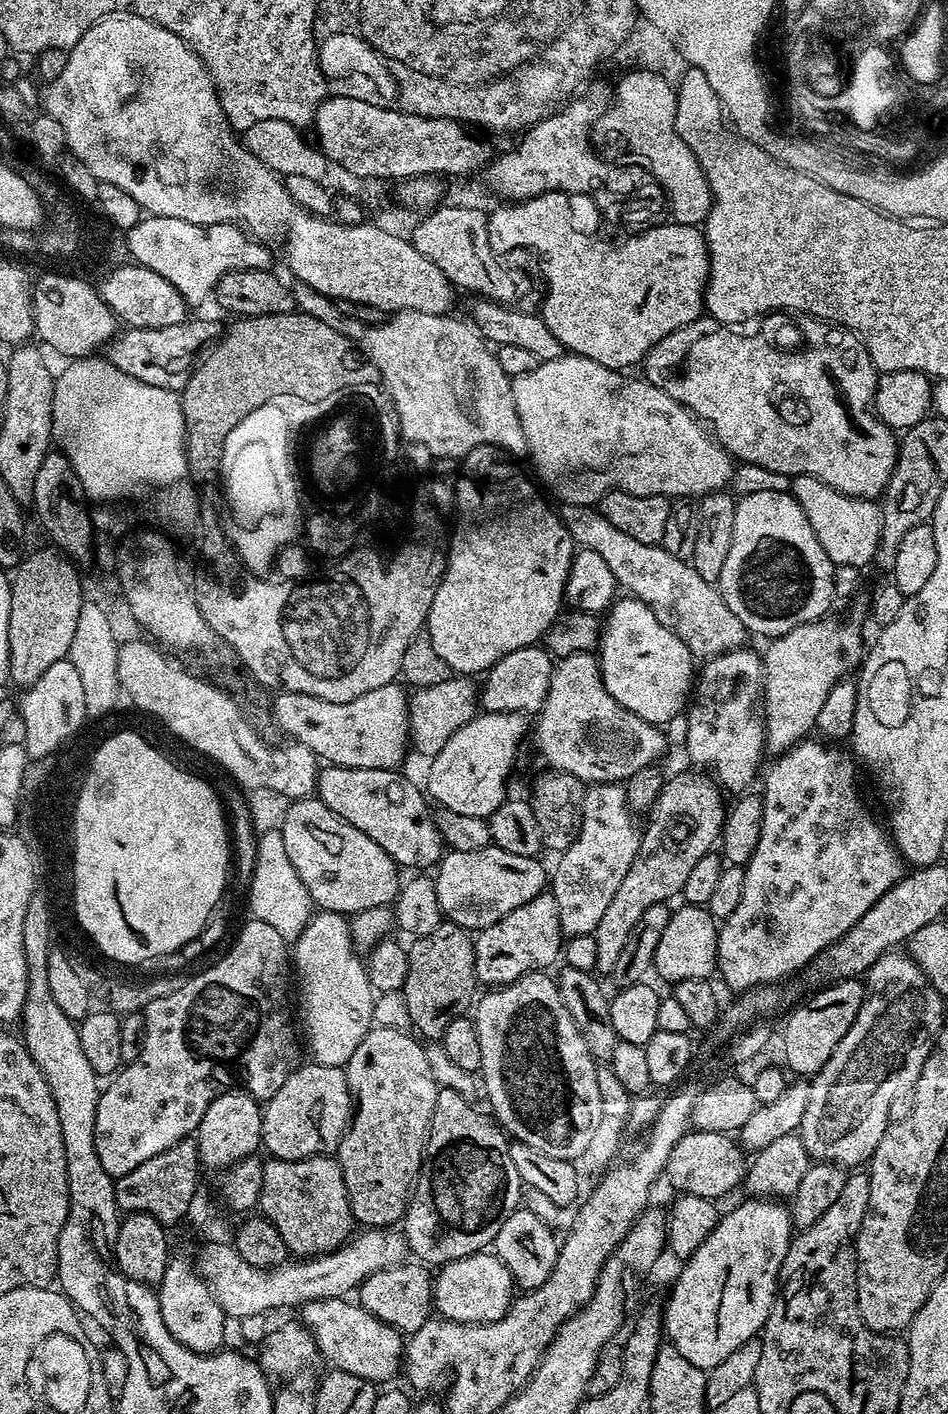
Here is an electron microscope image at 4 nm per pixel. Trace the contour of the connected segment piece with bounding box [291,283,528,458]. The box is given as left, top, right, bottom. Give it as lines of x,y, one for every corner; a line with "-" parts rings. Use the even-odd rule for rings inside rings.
297,283
291,291
293,298
296,300
296,308
299,311
318,318
318,322
326,322
326,326
330,326
330,330
338,330
338,334
342,334
347,340
352,341
360,349
364,359
376,367
384,391
388,393
389,398
394,402
394,410
400,419
400,436
405,441
426,446
426,450
430,450
433,458
463,458
468,453
482,446
501,449
509,457
520,455
523,457
527,453
528,443
526,442
526,434
522,430
522,422
518,418
518,410
514,406
514,394
512,393
513,377
507,376
503,372
501,366
499,366
497,353
493,351
488,341
476,331
475,327
467,319
464,319
465,321
455,320
455,315
452,314
439,316
438,314
422,314
421,312
398,312
389,315
387,319
379,324
364,324
360,320
355,320
352,316
344,316
337,301
318,290
314,290
309,284

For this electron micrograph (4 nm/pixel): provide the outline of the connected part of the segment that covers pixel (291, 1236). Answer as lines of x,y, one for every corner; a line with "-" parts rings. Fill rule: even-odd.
331,1155
305,1160
265,1159
258,1208
296,1258
319,1258
340,1247
354,1232
344,1175
339,1159

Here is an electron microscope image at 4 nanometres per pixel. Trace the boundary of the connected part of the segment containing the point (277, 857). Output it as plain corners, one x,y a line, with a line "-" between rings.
279,830
259,833
256,841
256,864
248,889
248,904
252,907
251,919
266,922
266,926
274,926
274,930
282,934
285,942
295,941
308,925
314,905
294,866
290,866
290,858
286,858
286,846
282,846
282,834

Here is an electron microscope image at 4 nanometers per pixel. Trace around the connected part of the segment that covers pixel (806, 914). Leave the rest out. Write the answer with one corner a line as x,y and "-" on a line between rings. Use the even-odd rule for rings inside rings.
805,738
793,748
789,748
787,752
777,755
773,759
776,761
769,766
768,773
766,773
767,768
763,773
765,776
764,792
762,791
764,801
762,806
762,838
758,838
758,846
755,848
750,862
743,865
742,898
738,901
738,907
734,909
734,914
727,916
718,928
718,946
716,947
718,976
721,976
725,986
733,988
733,993
736,994
748,992
752,988
779,985
779,980
794,975
799,968
804,968
807,964
809,967
820,953
826,951
831,944
841,940
856,925
858,918
862,918
862,914
866,914
866,910
870,910
870,906
874,906
874,902
878,902
878,898
882,898
882,894
886,894
886,890
893,888
902,875
902,869
900,869
902,857
896,851
891,835
882,827
881,821
879,824
872,817
871,810
864,805
864,800
860,797
860,788
856,785
858,768
853,757
845,749
845,753
840,749
843,747
829,746
820,738
812,739

